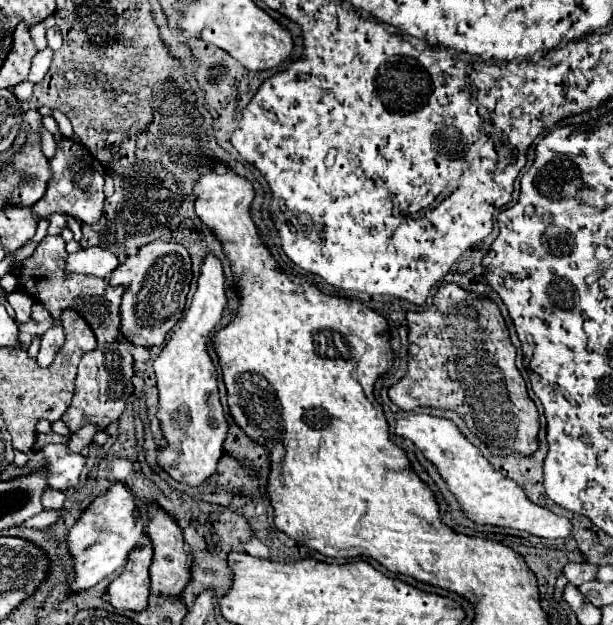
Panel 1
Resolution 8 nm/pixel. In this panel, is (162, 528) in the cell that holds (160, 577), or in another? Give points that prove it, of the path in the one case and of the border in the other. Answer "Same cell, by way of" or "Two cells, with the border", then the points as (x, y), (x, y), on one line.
Same cell, by way of (161, 562)

